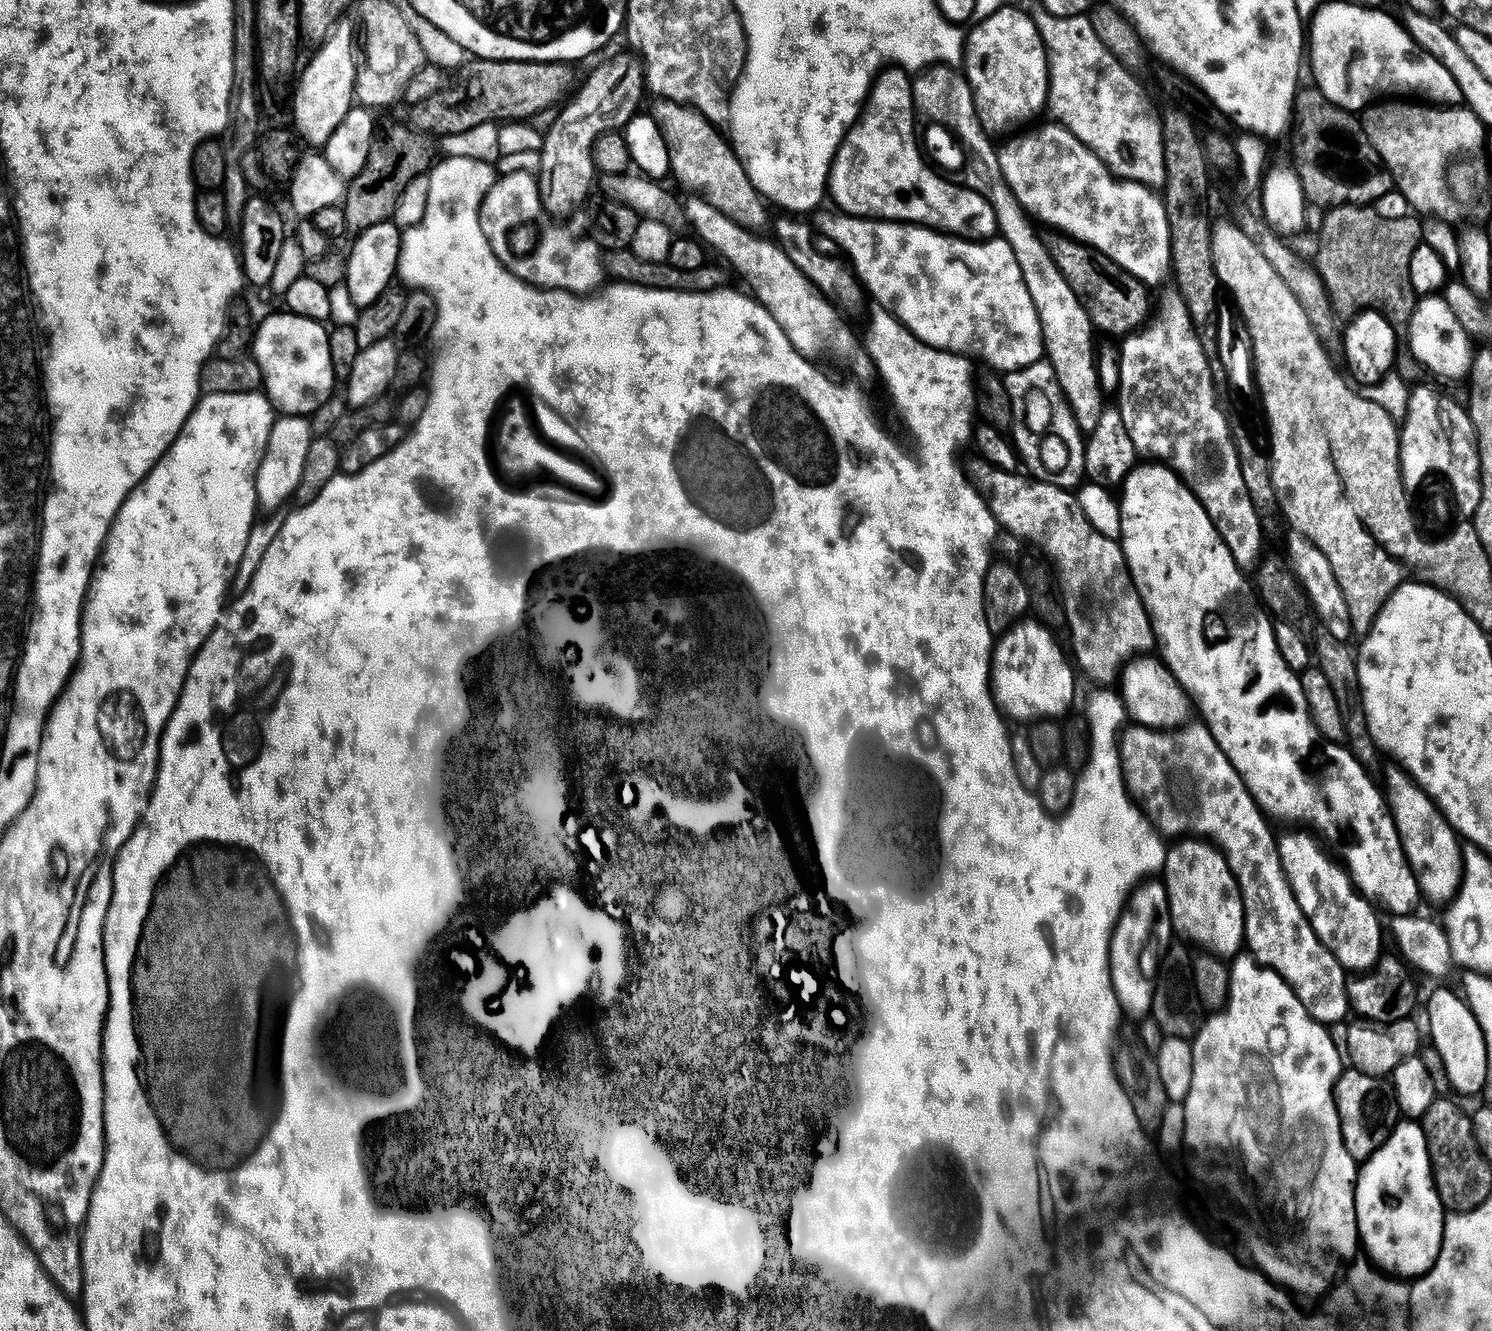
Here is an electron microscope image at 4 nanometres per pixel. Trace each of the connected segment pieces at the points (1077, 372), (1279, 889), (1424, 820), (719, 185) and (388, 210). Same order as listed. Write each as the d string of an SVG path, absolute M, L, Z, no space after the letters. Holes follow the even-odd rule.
M980 119L976 121L976 128L968 120L958 126L962 126L964 136L972 140L970 144L976 149L978 172L990 180L996 180L991 201L992 208L995 210L997 227L1003 239L1008 241L1008 244L1015 250L1015 256L1026 278L1027 288L1031 292L1031 297L1034 298L1036 309L1039 310L1045 353L1055 370L1056 380L1064 391L1065 399L1072 407L1081 432L1092 434L1100 424L1106 407L1104 392L1100 389L1100 368L1096 365L1098 330L1093 326L1090 314L1084 308L1084 301L1080 299L1077 292L1070 286L1069 280L1062 274L1060 267L1054 262L1051 247L1046 240L1043 241L1038 236L1034 228L1035 223L1018 202L1012 188L1005 182L999 149L997 145L994 146L993 137L985 131Z
M1224 824L1224 841L1219 847L1228 859L1228 867L1235 870L1240 882L1240 895L1244 897L1244 938L1252 943L1263 960L1296 976L1300 995L1316 1007L1320 1023L1335 1026L1339 1020L1349 1019L1350 980L1338 957L1312 928L1311 919L1303 912L1284 875L1277 853L1268 852L1273 834L1271 827L1252 828L1252 832L1244 828L1244 836L1240 836L1236 828ZM1239 864L1244 868L1239 868ZM1252 884L1268 884L1268 888L1252 888Z
M1392 762L1382 784L1386 789L1388 807L1391 808L1404 843L1405 854L1419 877L1423 895L1432 900L1451 901L1458 892L1457 885L1452 885L1452 880L1456 882L1461 879L1464 867L1462 844L1455 827L1441 812L1439 804L1416 783L1408 769L1399 763Z
M672 100L655 101L656 105L650 109L651 115L655 117L657 123L660 124L660 130L664 135L665 142L668 143L669 158L671 160L671 171L676 171L676 176L688 188L698 188L699 193L705 194L714 203L715 206L722 209L734 219L740 220L745 227L751 230L764 230L768 224L768 212L765 201L762 199L756 187L753 186L748 172L744 169L743 162L736 155L736 149L730 143L729 137L724 136L717 125L712 124L705 118L701 112L696 112L692 108L686 107L685 104L676 104Z
M408 122L388 124L385 128L383 125L379 129L376 139L372 142L370 158L366 162L366 166L347 185L346 199L342 204L347 227L351 231L354 230L353 233L359 234L370 230L370 226L389 223L395 217L398 202L402 202L402 194L406 194L406 186L410 186L410 182L414 182L414 178L431 173L438 160L436 150L438 154L437 137L433 135L429 140L424 140L424 132L420 136L416 136L416 128L413 132L408 132Z

